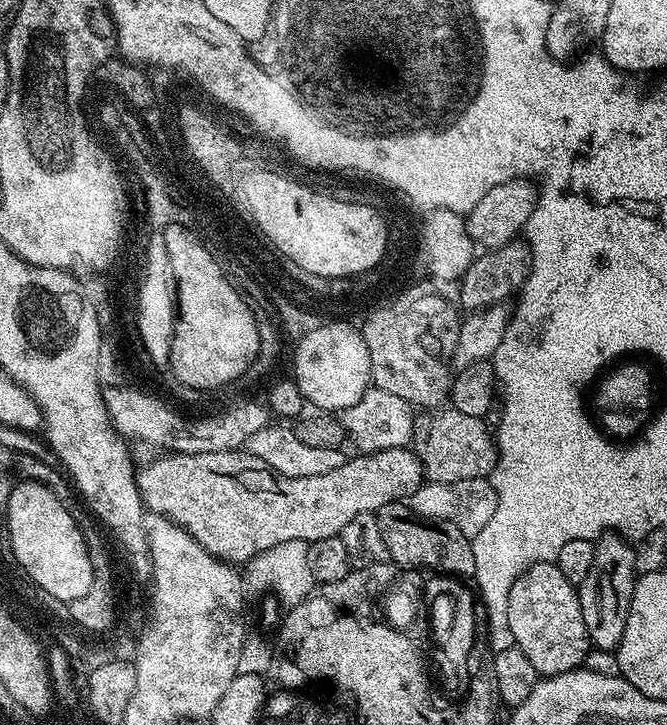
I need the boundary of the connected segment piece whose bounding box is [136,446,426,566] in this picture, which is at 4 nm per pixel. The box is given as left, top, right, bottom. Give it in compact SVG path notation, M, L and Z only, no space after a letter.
M411 447L382 450L378 453L356 454L345 459L338 470L314 474L310 478L280 476L263 467L247 450L231 452L177 452L164 454L161 460L142 467L136 474L136 489L145 509L165 516L179 528L185 528L211 556L233 566L247 565L259 552L270 550L282 542L309 542L340 535L342 526L358 514L377 512L382 506L407 501L426 482L424 463Z

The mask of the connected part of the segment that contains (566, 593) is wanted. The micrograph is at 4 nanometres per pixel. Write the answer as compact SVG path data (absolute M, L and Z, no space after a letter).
M537 562L531 564L527 570L514 582L510 588L508 599L508 617L510 618L510 634L514 634L514 645L530 658L534 670L544 678L575 672L585 663L588 652L590 653L590 641L586 622L582 622L582 606L580 605L580 593L577 585L571 584L566 579L562 570L558 570L555 562Z

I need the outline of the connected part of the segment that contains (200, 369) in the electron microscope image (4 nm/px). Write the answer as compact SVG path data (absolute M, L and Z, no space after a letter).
M166 225L162 229L166 242L166 254L170 258L172 273L176 279L176 306L178 315L172 330L170 342L170 358L167 367L172 368L175 383L188 387L208 390L208 388L224 388L241 379L241 376L251 367L253 360L259 354L260 334L256 318L250 317L244 304L237 300L224 279L217 271L216 263L209 259L208 252L200 246L194 233L182 225Z

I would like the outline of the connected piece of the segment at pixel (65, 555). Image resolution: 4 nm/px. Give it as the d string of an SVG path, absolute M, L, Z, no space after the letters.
M21 479L13 483L7 516L14 558L33 584L67 604L82 598L91 584L90 555L78 523L51 490L36 480Z

